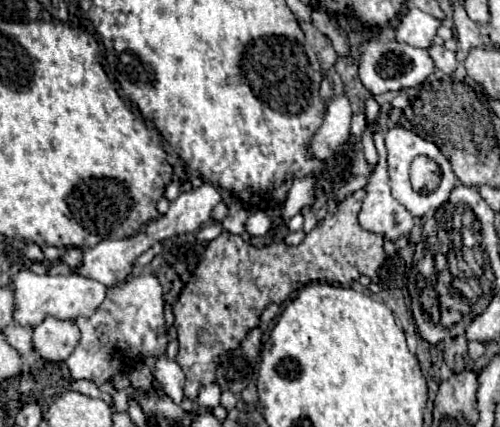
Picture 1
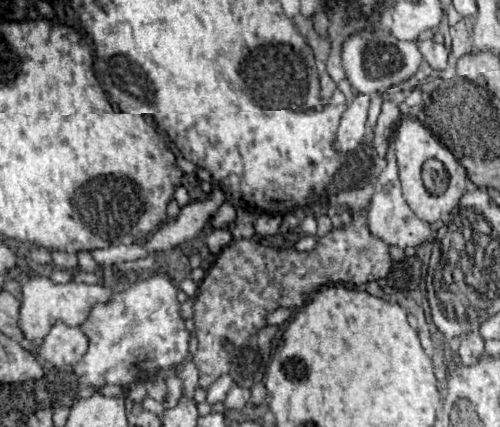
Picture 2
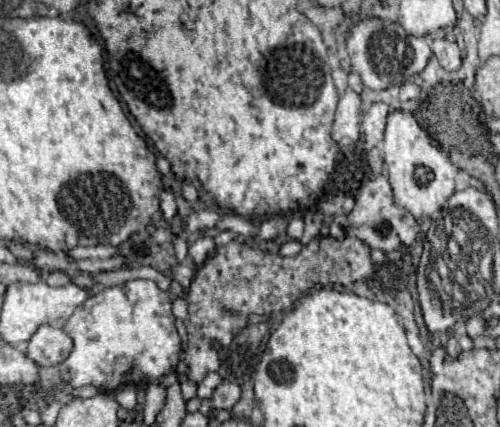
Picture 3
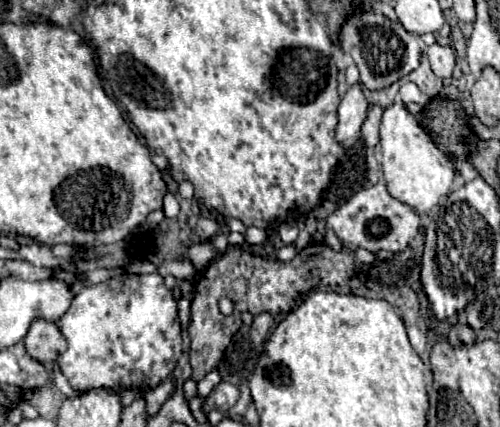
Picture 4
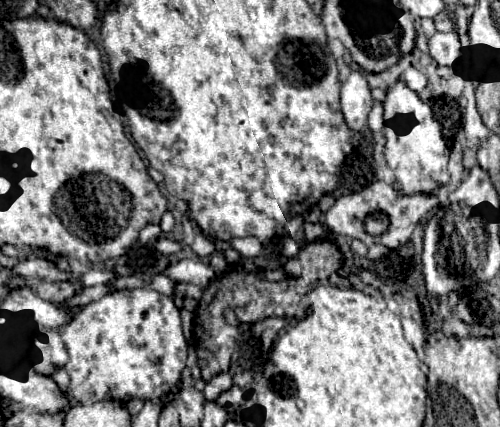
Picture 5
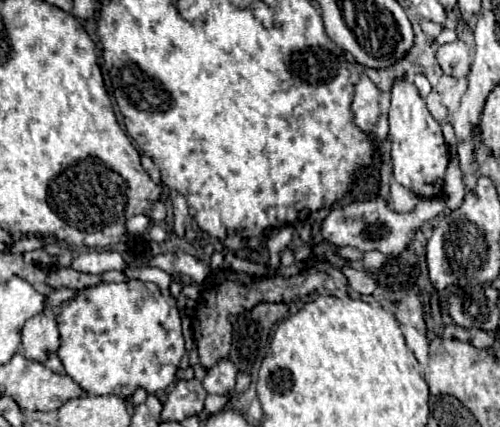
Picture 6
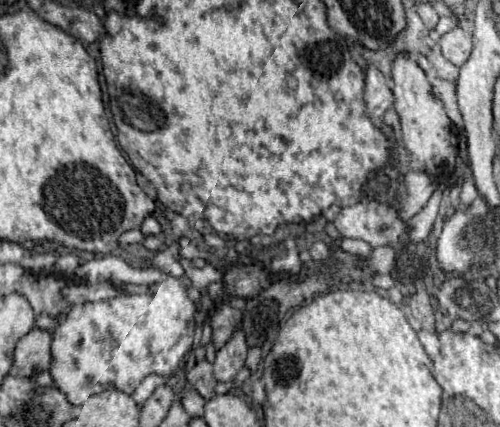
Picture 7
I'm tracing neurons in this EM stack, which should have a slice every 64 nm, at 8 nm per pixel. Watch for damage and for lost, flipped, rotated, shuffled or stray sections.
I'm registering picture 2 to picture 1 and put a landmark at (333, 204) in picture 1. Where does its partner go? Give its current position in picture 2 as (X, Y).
(346, 204)

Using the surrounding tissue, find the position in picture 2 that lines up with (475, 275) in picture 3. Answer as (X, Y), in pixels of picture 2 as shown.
(487, 275)

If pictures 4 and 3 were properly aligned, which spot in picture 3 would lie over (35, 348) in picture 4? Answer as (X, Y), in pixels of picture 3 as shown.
(37, 352)

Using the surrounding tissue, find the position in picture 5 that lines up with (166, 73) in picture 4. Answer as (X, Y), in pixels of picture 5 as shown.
(173, 83)

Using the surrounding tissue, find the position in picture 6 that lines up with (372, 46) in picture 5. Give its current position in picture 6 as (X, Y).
(378, 53)

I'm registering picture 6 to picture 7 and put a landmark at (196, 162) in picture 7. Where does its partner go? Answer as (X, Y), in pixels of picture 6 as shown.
(201, 140)

